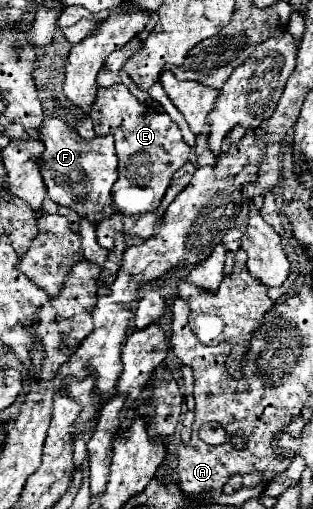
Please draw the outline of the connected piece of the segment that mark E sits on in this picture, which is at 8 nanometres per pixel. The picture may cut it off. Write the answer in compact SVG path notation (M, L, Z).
M111 85L107 89L99 87L97 97L95 97L95 105L91 107L91 119L93 119L93 127L95 129L111 129L109 133L113 133L115 137L115 151L119 157L119 179L113 185L113 203L111 207L121 211L123 215L141 215L141 213L149 213L155 211L169 187L171 175L183 167L189 159L189 145L185 145L179 127L171 121L171 117L167 113L159 113L153 111L151 107L139 103L125 85Z

